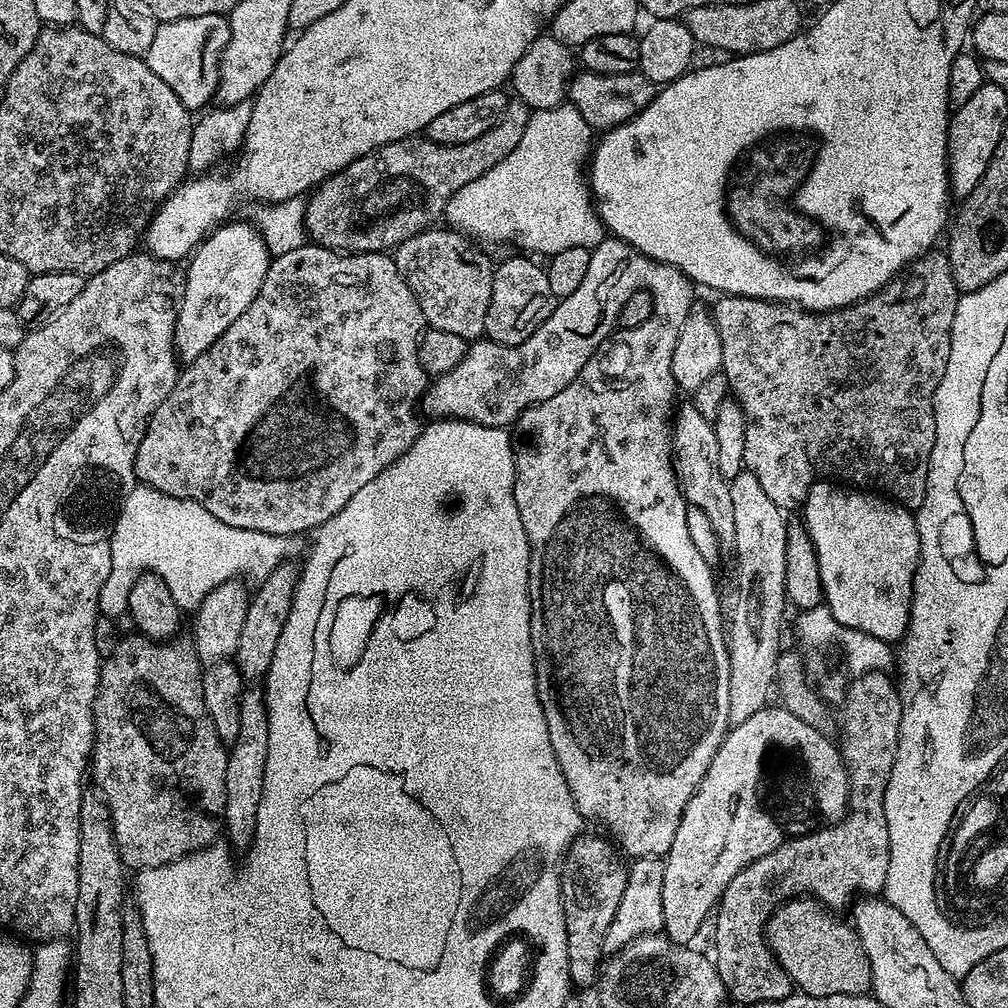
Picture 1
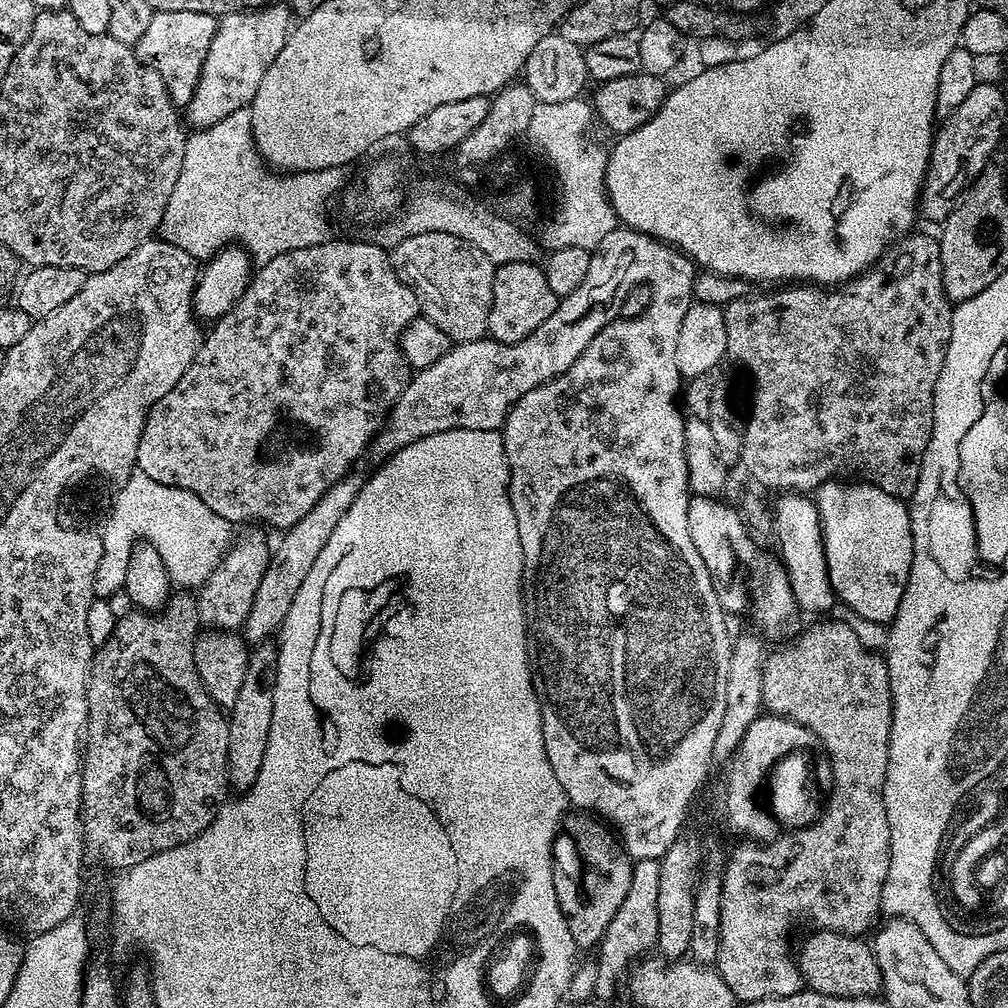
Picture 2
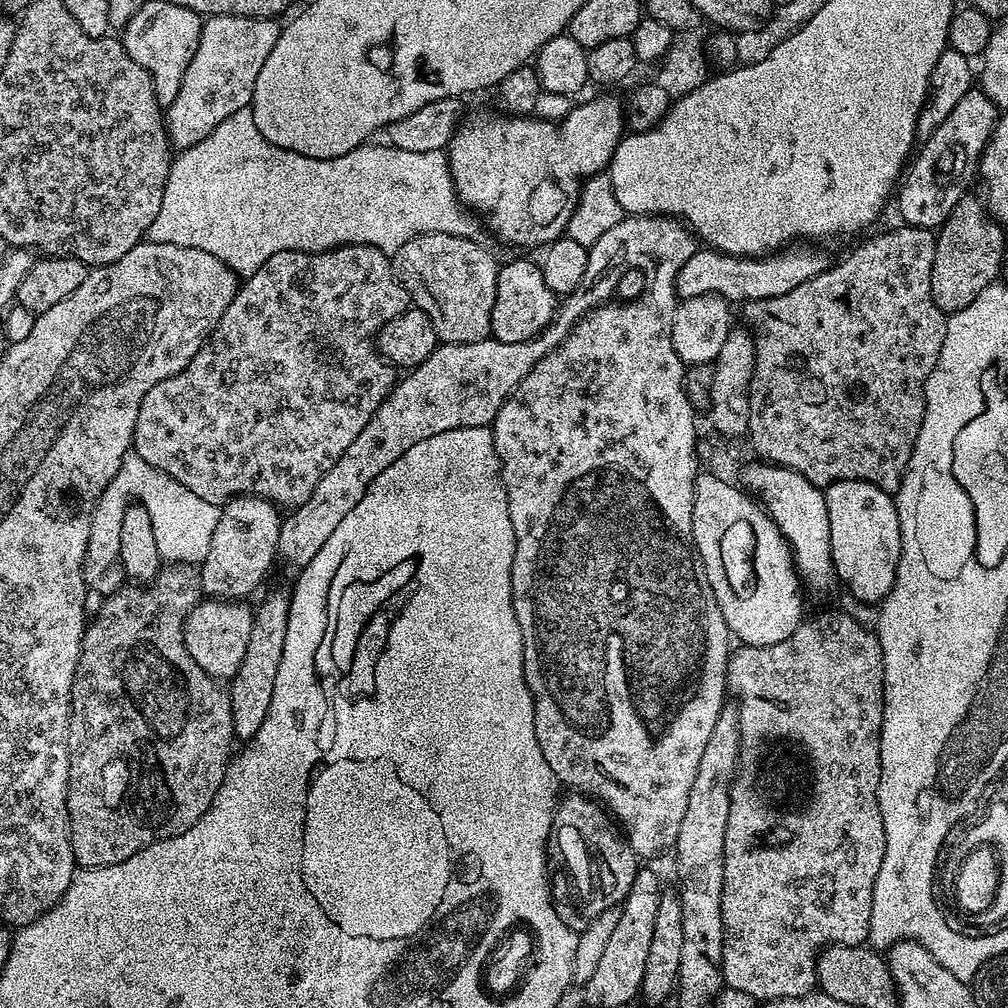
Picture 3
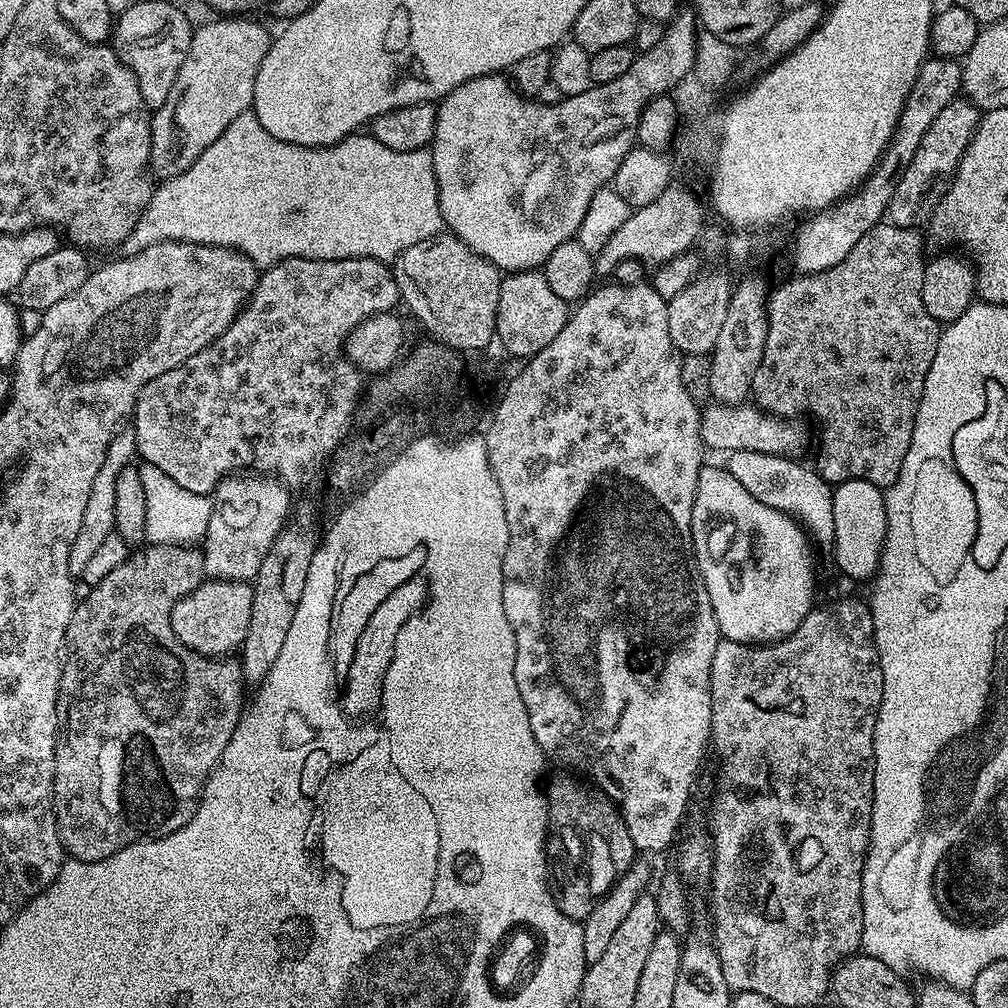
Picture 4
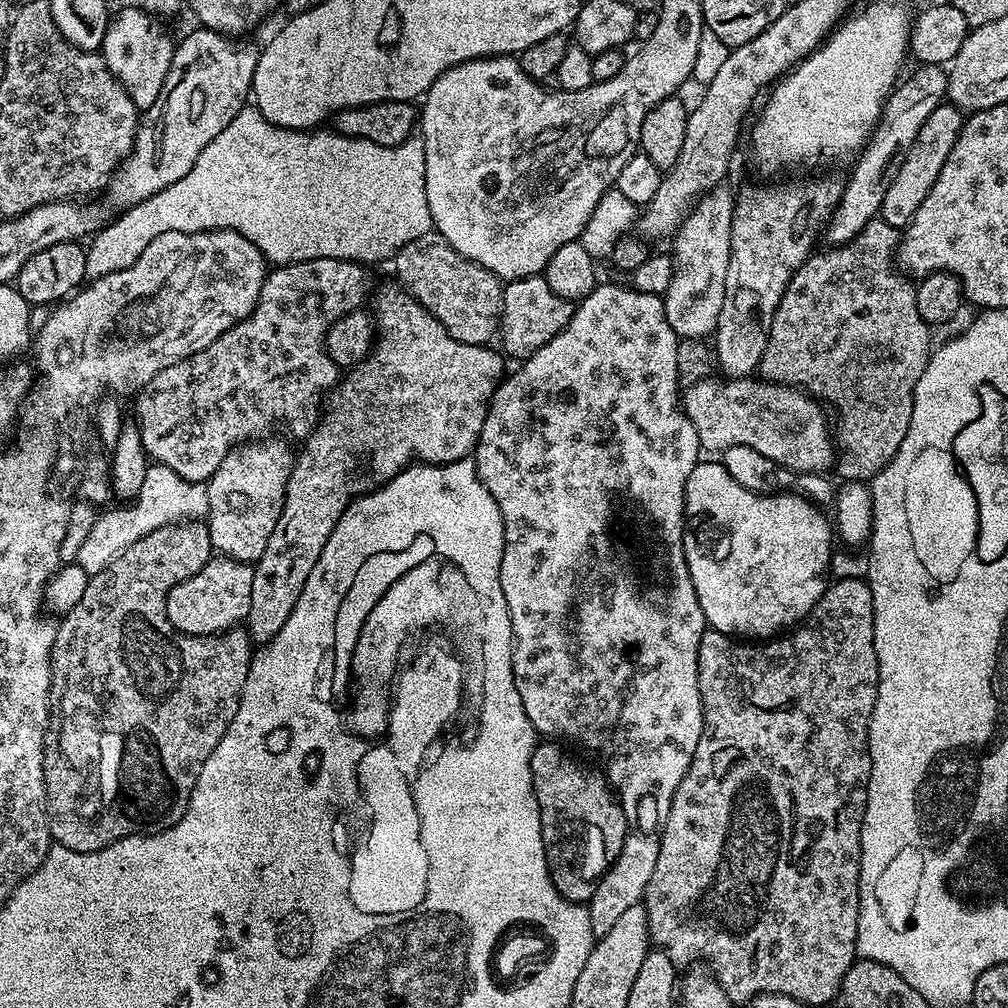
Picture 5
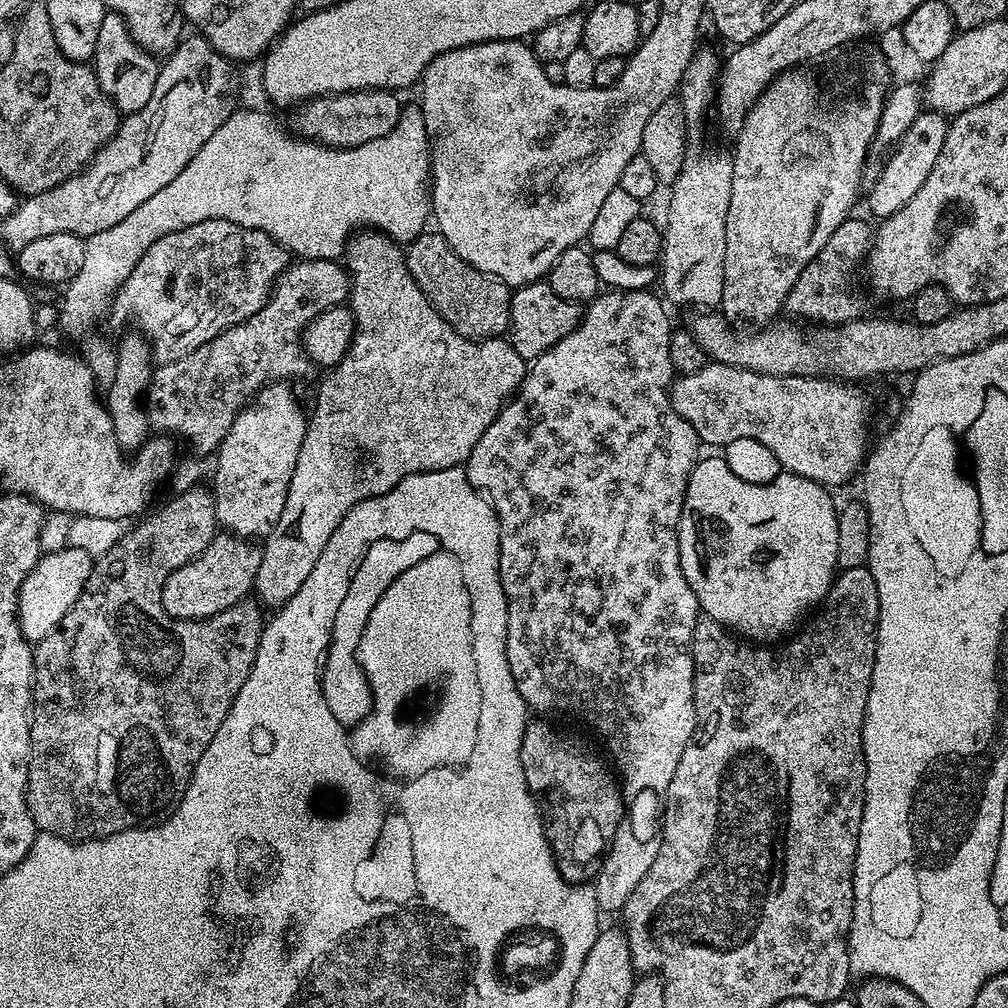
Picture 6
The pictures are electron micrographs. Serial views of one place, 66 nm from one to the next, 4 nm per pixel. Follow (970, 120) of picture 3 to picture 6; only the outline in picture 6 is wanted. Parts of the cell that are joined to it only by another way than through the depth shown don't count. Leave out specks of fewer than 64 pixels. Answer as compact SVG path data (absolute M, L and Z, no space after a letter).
M924 110L910 124L910 130L902 134L888 161L884 163L882 174L871 181L872 189L868 192L868 208L876 215L876 218L898 214L898 210L902 210L902 206L906 206L906 202L910 202L910 198L914 198L914 194L922 190L922 182L926 182L930 170L934 170L934 162L938 162L938 154L942 154L949 123L949 117L941 112Z

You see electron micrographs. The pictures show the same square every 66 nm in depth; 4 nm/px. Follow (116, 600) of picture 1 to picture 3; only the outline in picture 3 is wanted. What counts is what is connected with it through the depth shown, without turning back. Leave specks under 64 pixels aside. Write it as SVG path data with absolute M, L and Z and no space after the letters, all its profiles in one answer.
M132 450L124 457L118 474L100 496L100 502L92 515L90 542L84 559L85 569L89 573L104 572L111 564L117 563L122 520L126 510L133 503L132 496L137 496L140 499L137 501L150 514L150 522L154 526L154 538L165 561L195 565L204 561L210 550L212 535L220 521L221 509L217 505L205 502L203 498L198 498L194 490L186 490L182 482L150 466L150 462L146 462L135 450Z

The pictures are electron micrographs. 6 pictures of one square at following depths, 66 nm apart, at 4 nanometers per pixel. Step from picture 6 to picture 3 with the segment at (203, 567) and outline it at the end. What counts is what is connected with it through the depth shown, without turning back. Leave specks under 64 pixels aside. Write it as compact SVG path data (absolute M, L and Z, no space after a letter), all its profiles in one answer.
M215 598L201 599L199 604L190 610L190 614L184 620L184 645L215 680L230 682L238 674L242 666L242 658L246 658L246 646L250 646L250 630L252 629L251 607L247 608L244 602L221 602Z

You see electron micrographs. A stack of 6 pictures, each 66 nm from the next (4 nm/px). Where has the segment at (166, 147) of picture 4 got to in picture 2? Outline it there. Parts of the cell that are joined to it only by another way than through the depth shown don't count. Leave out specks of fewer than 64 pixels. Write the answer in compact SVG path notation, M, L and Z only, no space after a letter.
M269 2L264 8L253 12L239 12L219 17L214 40L210 42L210 50L206 50L206 62L202 62L198 86L186 105L186 120L193 129L214 126L214 122L222 122L226 114L243 113L251 105L254 94L258 94L258 86L262 83L266 70L270 70L270 62L278 58L278 50L282 50L282 46L288 40L288 16L290 17L290 8L287 3Z

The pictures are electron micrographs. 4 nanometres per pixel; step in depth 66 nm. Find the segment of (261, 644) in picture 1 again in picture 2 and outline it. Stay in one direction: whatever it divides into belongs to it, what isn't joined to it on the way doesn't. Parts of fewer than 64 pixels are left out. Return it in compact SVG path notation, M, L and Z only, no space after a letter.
M345 474L339 482L330 486L330 490L302 518L302 522L294 522L292 528L283 533L284 536L277 544L274 544L274 551L271 553L266 574L262 574L262 582L258 586L258 594L254 598L254 606L250 606L250 614L244 620L242 635L249 645L255 646L271 641L284 626L286 614L290 614L290 606L294 602L294 594L302 590L302 582L306 582L306 574L310 574L310 566L322 554L322 546L334 534L334 526L342 522L342 514L350 510L354 498L360 492L361 477L356 474Z

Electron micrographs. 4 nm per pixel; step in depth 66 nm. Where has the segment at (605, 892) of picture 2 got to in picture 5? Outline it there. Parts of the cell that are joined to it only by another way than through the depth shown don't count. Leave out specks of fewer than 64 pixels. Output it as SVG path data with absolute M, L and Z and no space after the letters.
M556 742L537 743L530 758L530 774L536 801L540 807L540 825L548 863L548 877L551 878L552 885L556 887L560 897L572 901L573 904L584 904L594 894L596 883L618 858L624 839L630 835L630 818L624 812L624 807L603 771L596 769L595 772L594 769L571 760L559 747L563 748Z

